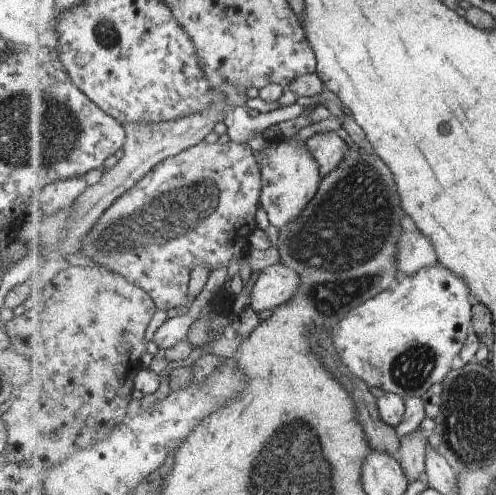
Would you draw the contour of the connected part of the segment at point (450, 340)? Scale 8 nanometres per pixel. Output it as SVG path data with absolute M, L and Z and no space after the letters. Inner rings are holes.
M439 262L435 266L422 268L414 275L405 276L395 286L387 289L385 292L379 293L375 298L368 300L365 304L355 308L355 310L348 312L347 318L339 324L337 332L333 330L331 337L335 351L341 358L341 362L348 366L348 369L355 375L356 380L363 380L367 385L377 386L387 393L398 394L404 399L422 397L435 384L443 383L448 374L456 367L455 360L459 358L460 352L463 350L464 344L473 329L474 306L475 303L471 294L470 284L460 274L453 272L450 268Z

